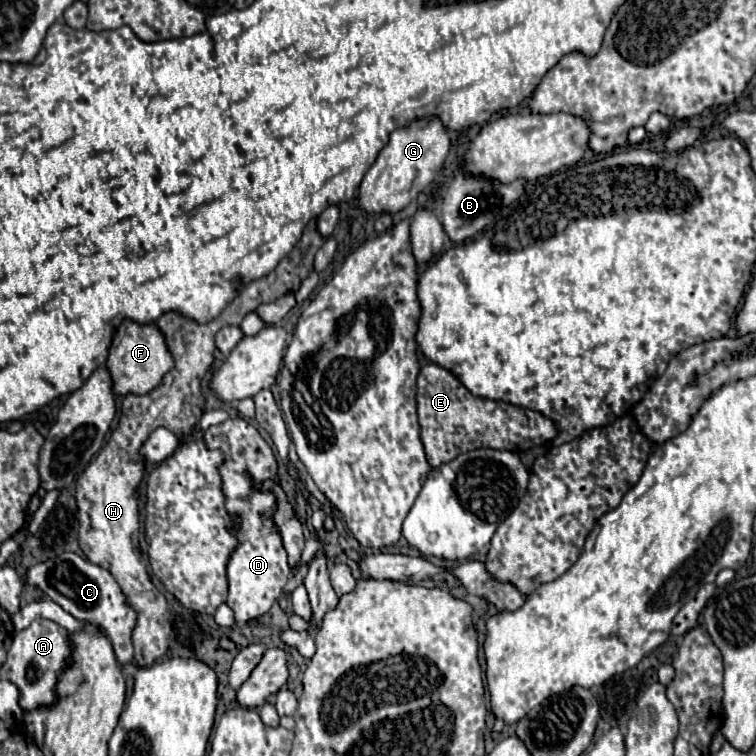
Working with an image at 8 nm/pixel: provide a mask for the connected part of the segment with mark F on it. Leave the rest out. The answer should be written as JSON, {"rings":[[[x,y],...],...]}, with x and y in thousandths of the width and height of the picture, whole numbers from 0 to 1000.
{"rings":[[[165,422],[149,443],[139,485],[147,493],[152,522],[192,522],[202,512],[208,512],[216,496],[229,485],[229,472],[218,456],[213,438],[205,430],[184,430],[173,422]]]}

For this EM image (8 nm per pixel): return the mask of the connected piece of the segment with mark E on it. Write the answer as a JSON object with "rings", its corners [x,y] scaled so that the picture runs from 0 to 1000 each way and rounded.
{"rings":[[[565,480],[554,491],[552,538],[554,538],[557,583],[562,589],[562,599],[570,618],[594,612],[610,597],[618,599],[631,591],[687,597],[687,594],[702,594],[702,589],[718,589],[734,578],[731,560],[716,546],[681,538],[668,530],[628,525],[597,491],[575,480]]]}

